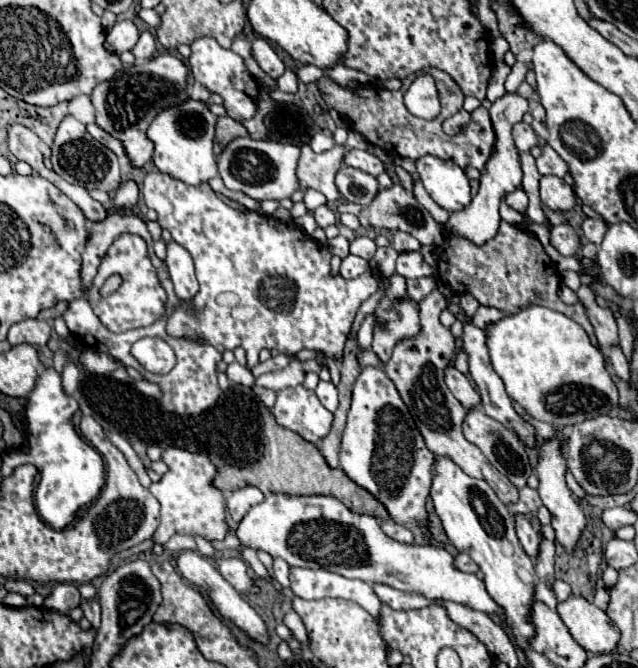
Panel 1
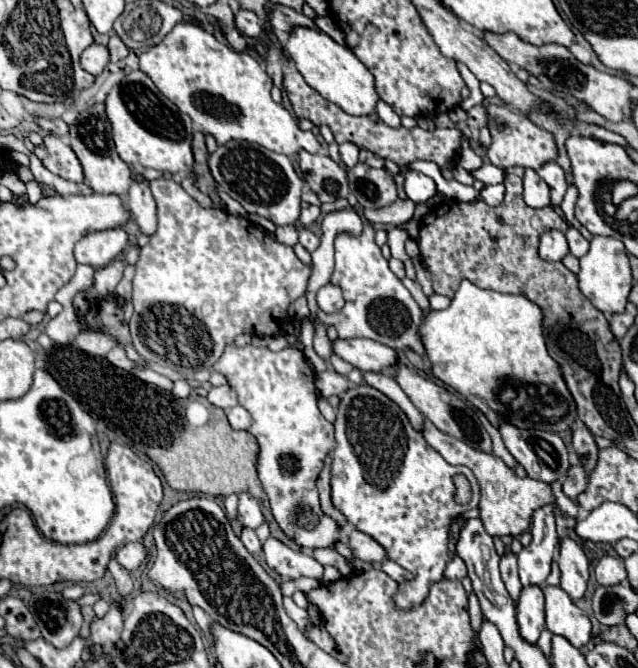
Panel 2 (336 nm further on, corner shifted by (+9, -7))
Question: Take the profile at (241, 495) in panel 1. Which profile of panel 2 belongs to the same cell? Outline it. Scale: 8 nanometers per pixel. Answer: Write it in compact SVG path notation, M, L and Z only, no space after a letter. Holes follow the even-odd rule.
M240 493L238 521L244 527L250 527L250 529L256 529L260 523L264 523L264 515L262 515L262 509L260 509L258 501L254 497L250 497L248 493Z

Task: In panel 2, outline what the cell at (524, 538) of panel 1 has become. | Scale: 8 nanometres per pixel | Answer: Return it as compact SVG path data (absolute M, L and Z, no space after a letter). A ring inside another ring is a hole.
M530 585L522 589L516 621L522 639L526 639L530 645L536 645L544 629L544 595L540 587Z

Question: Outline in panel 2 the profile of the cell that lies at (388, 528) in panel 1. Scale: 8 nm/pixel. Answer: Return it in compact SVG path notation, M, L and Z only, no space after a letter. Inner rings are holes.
M352 529L348 531L348 545L352 549L352 555L360 561L368 561L368 563L380 563L386 559L386 551L380 543L376 543L370 535Z

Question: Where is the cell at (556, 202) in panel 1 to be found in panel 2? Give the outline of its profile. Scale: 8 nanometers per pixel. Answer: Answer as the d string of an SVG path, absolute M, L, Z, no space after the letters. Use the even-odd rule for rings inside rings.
M534 169L524 171L524 201L528 207L536 209L550 205L550 189Z

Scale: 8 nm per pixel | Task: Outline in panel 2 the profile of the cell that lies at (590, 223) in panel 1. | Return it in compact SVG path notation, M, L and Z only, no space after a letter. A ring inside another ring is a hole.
M570 227L568 231L566 231L566 239L568 239L568 247L570 247L570 253L574 255L574 257L582 257L582 255L586 255L586 251L588 251L588 241L580 235L580 231L578 229L574 229L574 227Z

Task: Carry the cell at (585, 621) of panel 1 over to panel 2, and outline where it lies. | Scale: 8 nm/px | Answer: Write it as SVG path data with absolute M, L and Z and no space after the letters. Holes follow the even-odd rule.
M544 585L546 597L546 629L554 635L568 639L574 647L584 647L592 639L592 623L588 615L578 609L560 587Z

